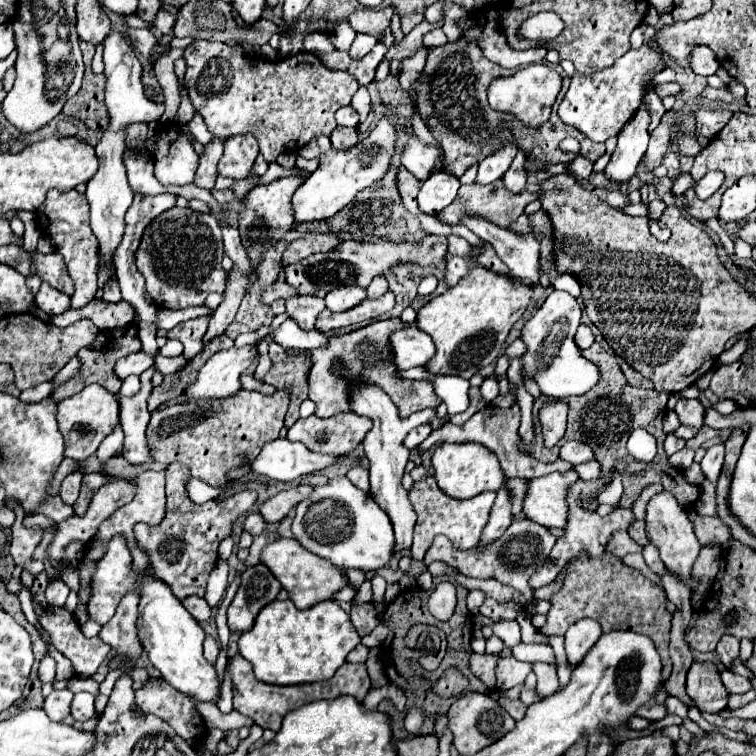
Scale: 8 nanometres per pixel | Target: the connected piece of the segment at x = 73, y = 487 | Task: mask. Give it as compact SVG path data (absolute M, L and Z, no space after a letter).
M74 471L63 480L59 494L64 503L73 506L76 502L80 493L83 476L82 473Z

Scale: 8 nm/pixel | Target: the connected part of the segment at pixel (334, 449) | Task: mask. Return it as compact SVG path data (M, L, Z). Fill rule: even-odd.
M354 412L332 418L308 416L296 420L296 424L288 428L288 438L302 442L312 452L348 456L364 440L370 428L372 422Z

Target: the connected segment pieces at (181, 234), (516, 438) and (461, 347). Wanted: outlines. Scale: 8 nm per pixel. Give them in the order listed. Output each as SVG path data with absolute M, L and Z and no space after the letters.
M170 208L144 230L136 252L136 266L146 278L146 292L152 300L162 308L178 310L202 306L210 292L224 292L226 272L220 264L222 254L220 224L212 214L200 214L190 208Z
M514 404L512 408L494 408L494 406L486 406L486 408L482 408L482 410L478 410L468 422L464 422L462 426L456 426L452 422L446 422L444 426L440 426L440 428L436 428L430 436L428 436L428 440L424 442L424 444L420 444L420 450L424 452L424 450L428 450L430 446L434 446L434 444L440 444L440 442L448 442L452 444L462 444L467 442L474 442L476 444L482 444L488 448L488 450L492 450L496 456L498 456L498 460L500 460L500 466L502 466L502 470L504 470L504 474L506 474L506 478L526 478L533 479L544 476L544 474L552 474L552 472L564 472L564 470L570 470L572 466L566 462L566 460L556 460L556 462L550 462L550 464L546 464L546 462L540 462L540 460L536 460L534 456L530 456L530 454L526 454L520 446L522 446L522 440L520 440L520 434L518 434L518 426L520 426L520 408Z
M474 262L454 288L432 298L418 310L418 328L428 332L436 344L436 356L426 368L438 374L458 374L462 378L474 376L502 354L504 340L512 324L528 308L532 294L532 286L526 286L512 276L496 274Z

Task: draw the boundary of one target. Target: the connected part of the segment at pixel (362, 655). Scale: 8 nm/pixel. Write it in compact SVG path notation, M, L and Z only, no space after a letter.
M358 644L358 646L348 654L346 660L348 660L348 662L366 662L368 654L370 654L370 648L364 646L364 644Z

